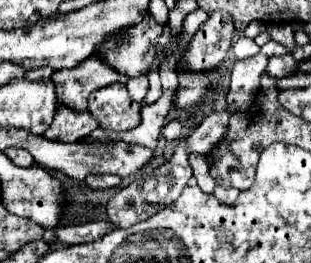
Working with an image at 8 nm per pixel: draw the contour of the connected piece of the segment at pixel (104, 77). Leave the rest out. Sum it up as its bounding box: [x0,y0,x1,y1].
[52,58,128,110]

